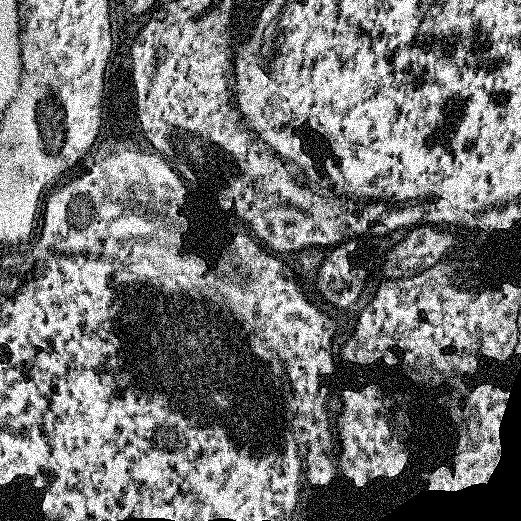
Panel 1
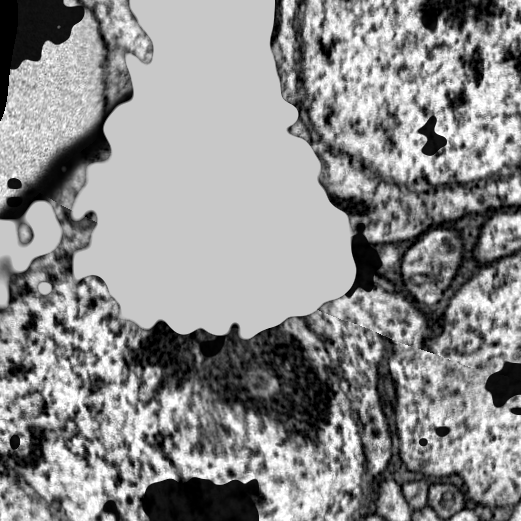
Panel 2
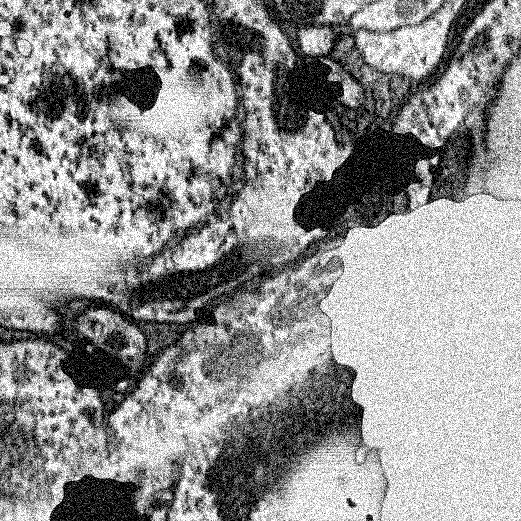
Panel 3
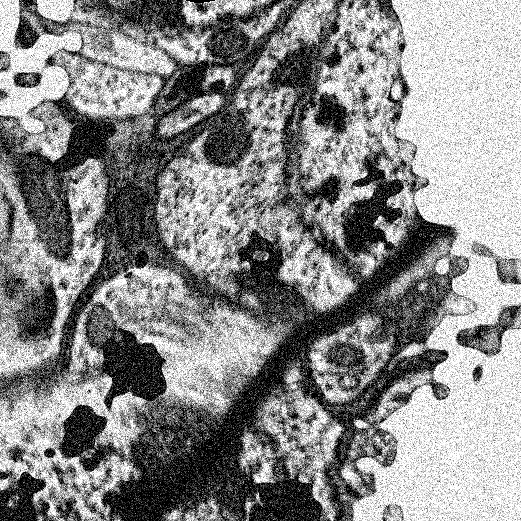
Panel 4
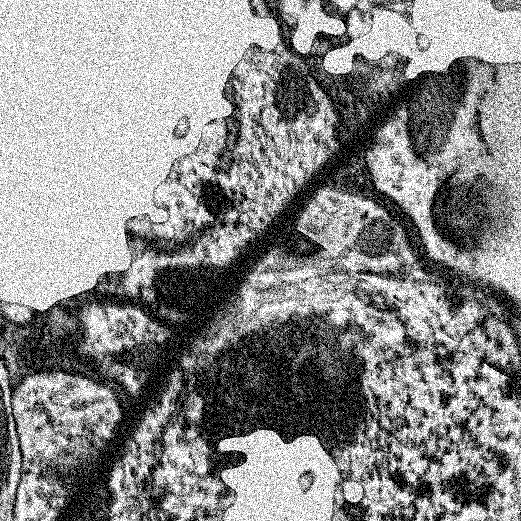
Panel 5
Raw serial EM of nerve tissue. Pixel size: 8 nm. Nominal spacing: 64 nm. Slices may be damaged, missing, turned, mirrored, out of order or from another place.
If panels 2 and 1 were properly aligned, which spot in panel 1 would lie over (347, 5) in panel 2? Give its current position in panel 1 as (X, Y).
(337, 28)

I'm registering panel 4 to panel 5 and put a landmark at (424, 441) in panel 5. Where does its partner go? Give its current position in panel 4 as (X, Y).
(88, 518)

